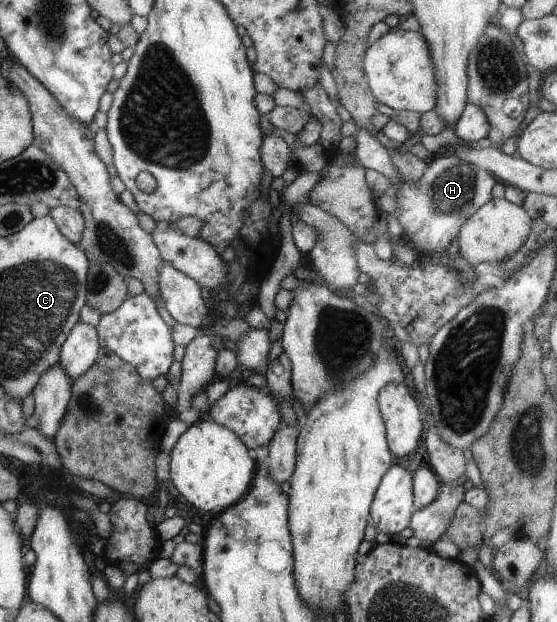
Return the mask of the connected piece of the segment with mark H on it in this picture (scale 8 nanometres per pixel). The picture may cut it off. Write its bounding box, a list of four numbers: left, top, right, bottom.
[357,128,499,259]

